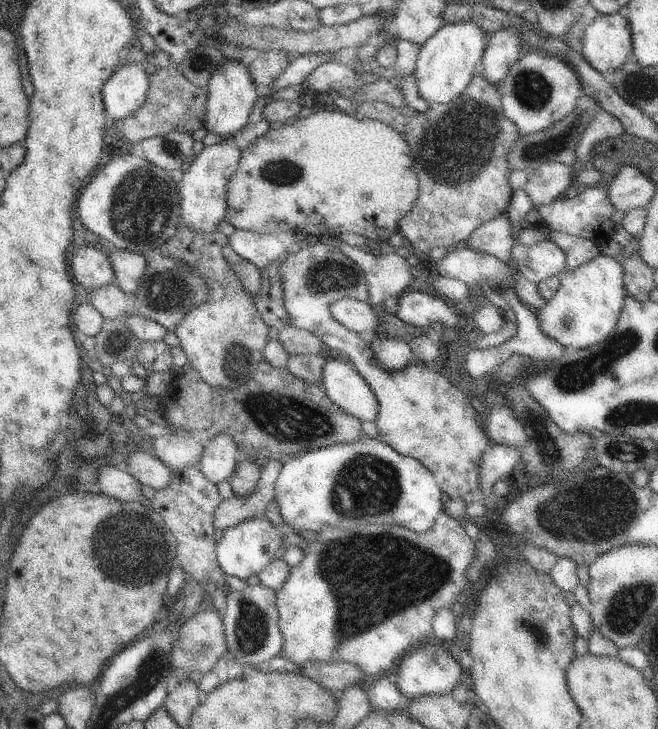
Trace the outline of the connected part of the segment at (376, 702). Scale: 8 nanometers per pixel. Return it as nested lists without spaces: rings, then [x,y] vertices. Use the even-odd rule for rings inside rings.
[[[395,669],[384,675],[375,682],[368,693],[371,708],[374,710],[391,710],[405,707],[407,702],[402,691],[397,685]]]

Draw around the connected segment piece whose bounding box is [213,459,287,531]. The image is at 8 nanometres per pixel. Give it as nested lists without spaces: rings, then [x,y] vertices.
[[[272,459],[261,467],[259,482],[256,483],[253,493],[223,499],[220,506],[215,510],[213,525],[215,528],[225,531],[244,519],[254,518],[264,514],[268,508],[268,502],[275,499],[276,480],[281,468],[287,459]]]

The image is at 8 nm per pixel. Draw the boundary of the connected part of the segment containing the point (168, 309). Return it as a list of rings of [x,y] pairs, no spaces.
[[[154,249],[146,257],[146,270],[131,300],[130,312],[133,317],[152,319],[174,331],[183,316],[207,297],[207,285],[203,284],[205,276],[194,274],[187,265],[163,255],[160,249]]]

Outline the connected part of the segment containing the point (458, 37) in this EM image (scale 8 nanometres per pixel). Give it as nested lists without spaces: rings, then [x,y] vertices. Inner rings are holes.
[[[474,21],[442,25],[420,48],[414,76],[420,96],[429,104],[446,104],[460,96],[479,73],[488,34]]]

